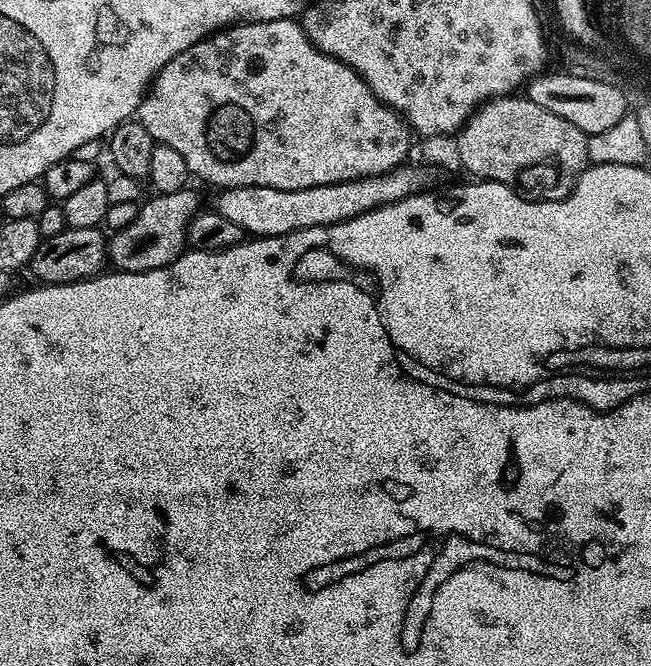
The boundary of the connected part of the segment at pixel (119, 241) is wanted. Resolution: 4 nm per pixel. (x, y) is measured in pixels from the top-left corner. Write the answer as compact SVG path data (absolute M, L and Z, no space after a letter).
M191 187L183 188L180 192L174 194L153 195L153 200L145 199L139 205L137 217L129 225L122 226L121 229L113 231L108 240L108 258L113 269L122 272L145 272L146 270L158 270L165 268L167 264L174 263L188 244L188 229L195 216L201 211L200 196L192 192Z

